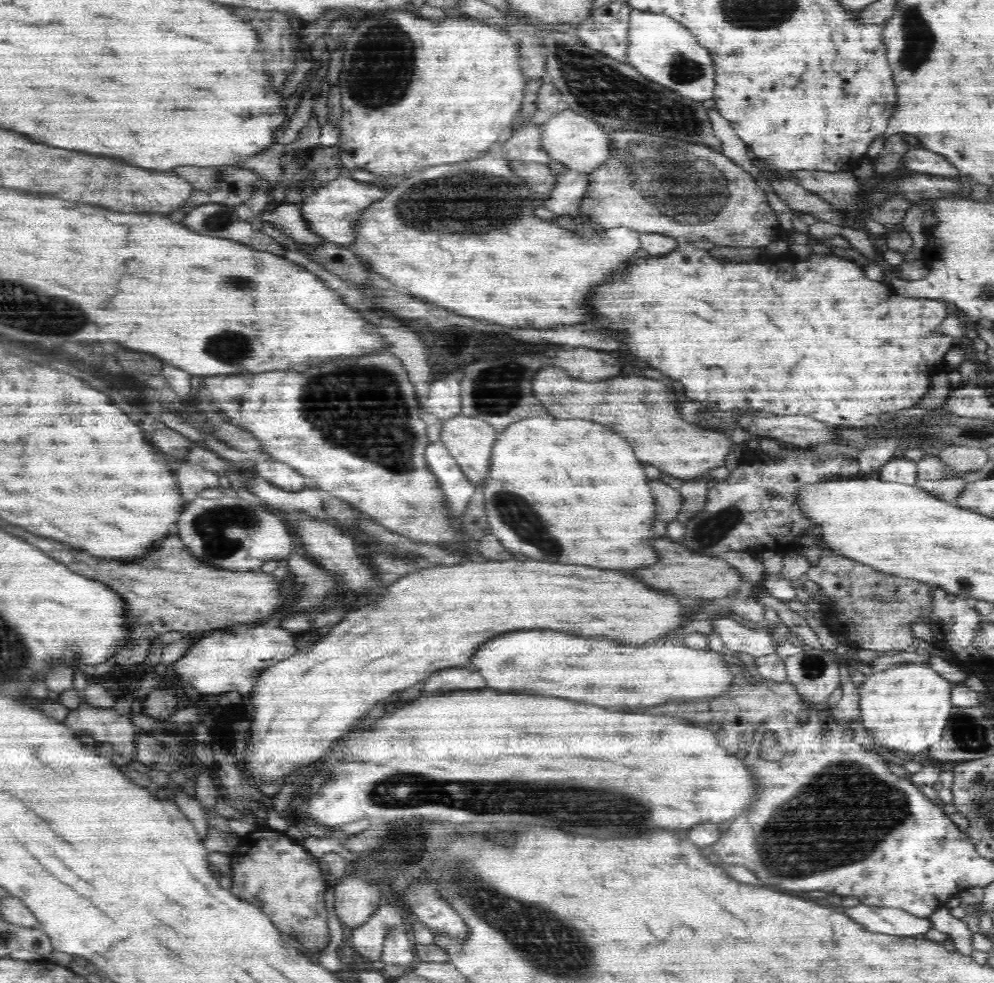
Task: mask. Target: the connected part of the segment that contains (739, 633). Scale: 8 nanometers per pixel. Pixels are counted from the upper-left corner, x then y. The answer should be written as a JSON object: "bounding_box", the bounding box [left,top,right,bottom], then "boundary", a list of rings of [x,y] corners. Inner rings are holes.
{"bounding_box":[710,617,781,657],"boundary":[[[730,617],[710,618],[710,626],[730,650],[746,652],[753,657],[767,654],[781,654],[779,646],[772,641],[769,633],[761,629],[749,629]]]}

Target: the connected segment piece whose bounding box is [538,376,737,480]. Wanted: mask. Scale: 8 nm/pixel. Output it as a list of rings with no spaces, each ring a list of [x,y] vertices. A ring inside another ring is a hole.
[[[616,376],[616,378],[610,378],[610,392],[608,394],[606,394],[606,382],[598,380],[598,382],[582,384],[580,392],[568,392],[568,394],[548,392],[544,396],[540,394],[538,400],[542,404],[546,404],[546,408],[554,416],[560,416],[560,418],[568,418],[568,416],[572,416],[572,418],[590,418],[590,420],[596,420],[596,422],[612,428],[614,432],[618,432],[620,436],[624,436],[632,444],[638,460],[654,464],[660,471],[674,476],[674,478],[683,480],[699,478],[711,468],[724,466],[726,458],[732,454],[737,445],[727,428],[707,421],[701,423],[706,424],[702,428],[694,426],[694,424],[700,423],[686,422],[680,413],[682,408],[680,408],[680,398],[676,396],[676,392],[672,392],[668,386],[664,386],[658,380],[650,380],[650,378],[642,378],[642,376]]]

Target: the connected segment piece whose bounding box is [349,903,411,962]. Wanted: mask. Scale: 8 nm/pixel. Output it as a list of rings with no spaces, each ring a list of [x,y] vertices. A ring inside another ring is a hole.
[[[399,903],[396,906],[382,906],[364,926],[352,932],[349,944],[372,962],[378,961],[381,959],[382,944],[384,944],[384,936],[389,925],[398,925],[408,932],[411,931],[411,924],[405,919],[405,912],[402,911]]]

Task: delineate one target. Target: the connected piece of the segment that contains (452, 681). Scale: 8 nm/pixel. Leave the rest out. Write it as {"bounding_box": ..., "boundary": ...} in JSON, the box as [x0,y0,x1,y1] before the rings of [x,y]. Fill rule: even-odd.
{"bounding_box":[424,668,486,692],"boundary":[[[446,668],[434,672],[424,686],[426,692],[452,692],[470,688],[486,688],[486,680],[482,680],[482,676],[476,670],[468,668]]]}

